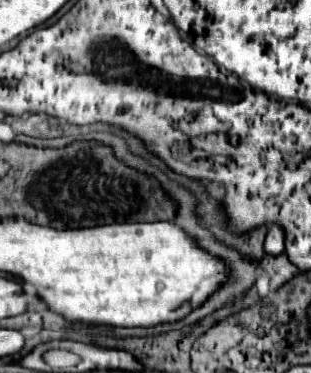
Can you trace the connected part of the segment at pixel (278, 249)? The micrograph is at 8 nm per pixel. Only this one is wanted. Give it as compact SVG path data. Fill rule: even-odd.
M269 227L263 249L267 255L273 255L273 257L285 251L285 239L283 239L283 231L279 227Z

